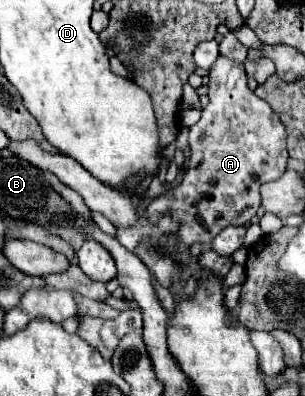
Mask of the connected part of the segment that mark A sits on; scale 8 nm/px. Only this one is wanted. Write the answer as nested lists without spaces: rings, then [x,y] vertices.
[[[221,56],[209,70],[209,106],[203,108],[199,122],[193,124],[189,132],[191,132],[189,134],[191,158],[189,158],[189,170],[181,186],[155,198],[147,210],[151,220],[157,220],[163,212],[171,212],[171,216],[181,222],[179,238],[185,244],[211,242],[223,228],[249,224],[251,218],[257,214],[257,210],[261,208],[261,196],[259,196],[261,184],[277,180],[285,172],[289,158],[285,146],[287,134],[283,122],[279,120],[279,116],[275,116],[271,106],[249,90],[243,64]]]

